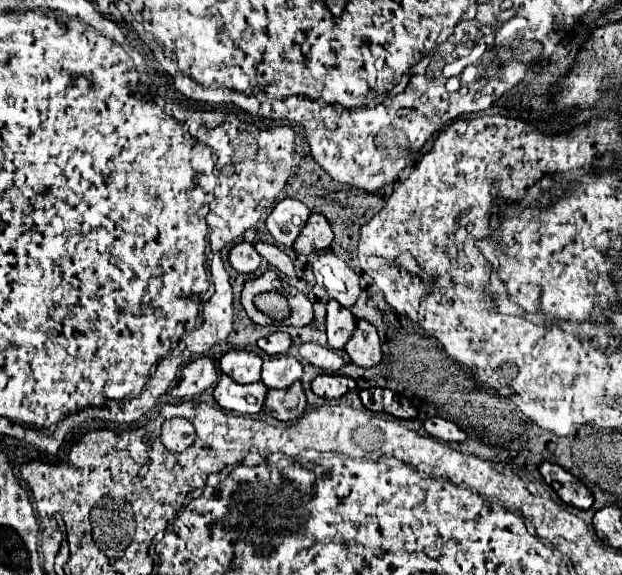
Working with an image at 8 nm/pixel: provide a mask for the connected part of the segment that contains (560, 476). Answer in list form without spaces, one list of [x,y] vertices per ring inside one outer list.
[[[542,463],[540,473],[542,473],[544,481],[558,493],[558,497],[564,503],[574,505],[578,509],[590,509],[592,507],[592,503],[594,503],[592,493],[570,471],[566,471],[554,463]]]

